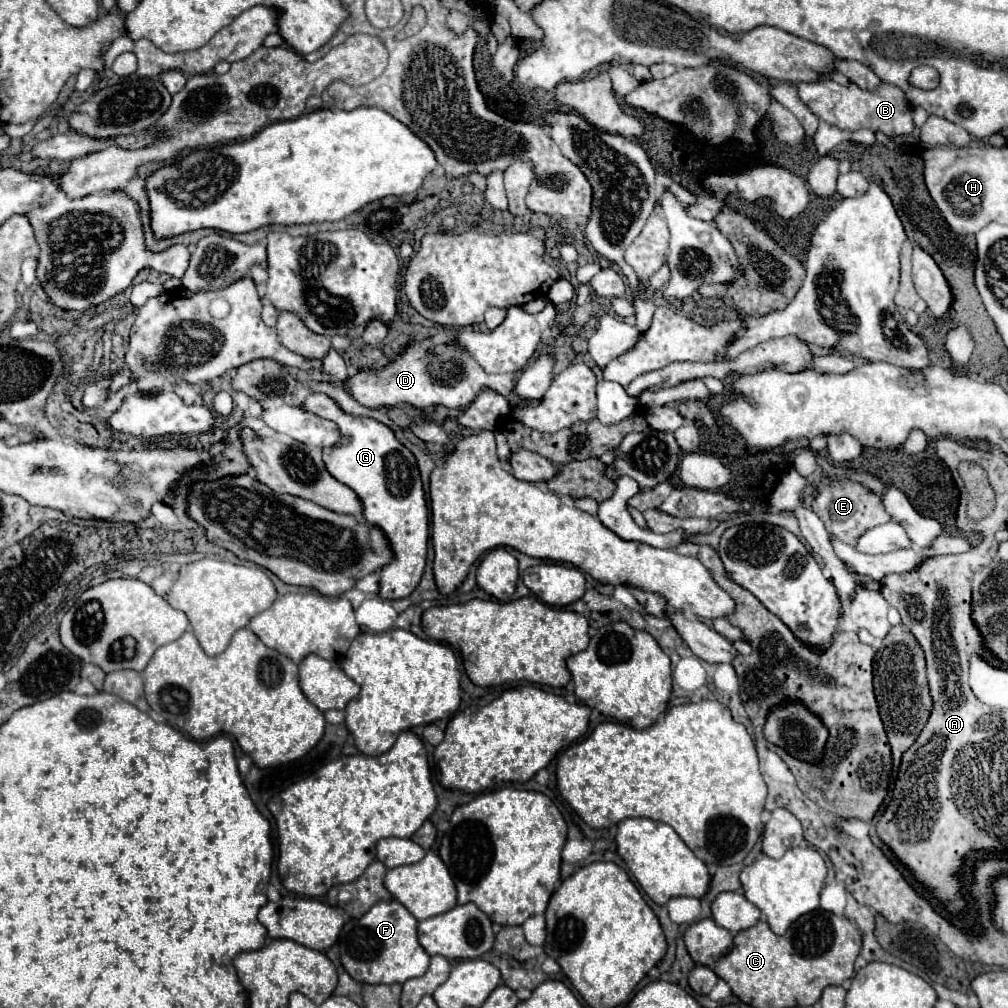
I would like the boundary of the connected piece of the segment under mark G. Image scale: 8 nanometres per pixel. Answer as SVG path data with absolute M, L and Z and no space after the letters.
M311 393L303 409L331 419L341 429L341 441L335 447L323 449L323 461L327 471L347 487L351 487L365 507L365 519L383 529L391 541L395 559L381 569L381 591L383 599L403 599L413 593L419 585L425 561L427 561L427 541L429 541L429 509L425 501L425 491L421 485L421 475L417 469L415 455L399 443L393 429L369 417L353 417L345 413L329 395Z

